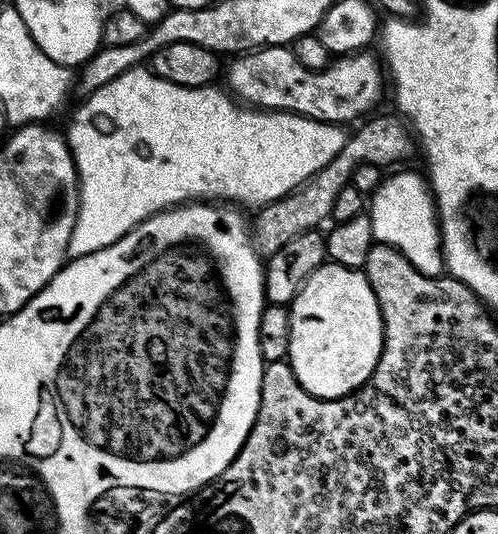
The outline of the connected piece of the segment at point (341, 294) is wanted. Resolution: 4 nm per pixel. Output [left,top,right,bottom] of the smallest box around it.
[289,262,383,400]

